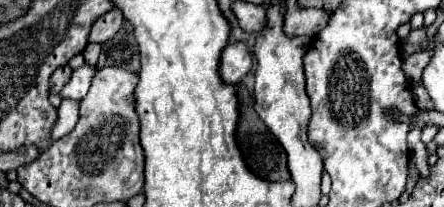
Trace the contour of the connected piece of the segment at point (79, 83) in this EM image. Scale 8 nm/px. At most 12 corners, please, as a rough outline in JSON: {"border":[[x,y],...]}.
{"border":[[97,66],[73,70],[61,98],[81,100],[97,74]]}

